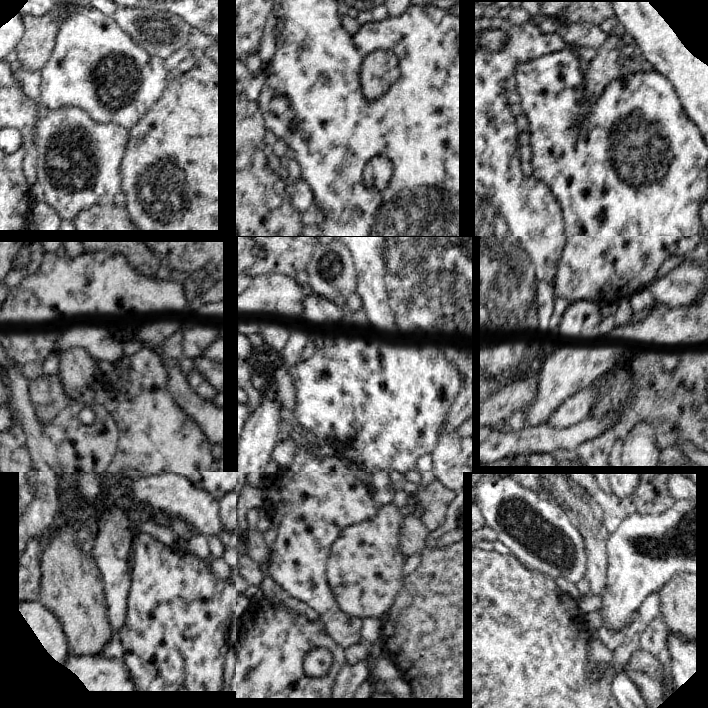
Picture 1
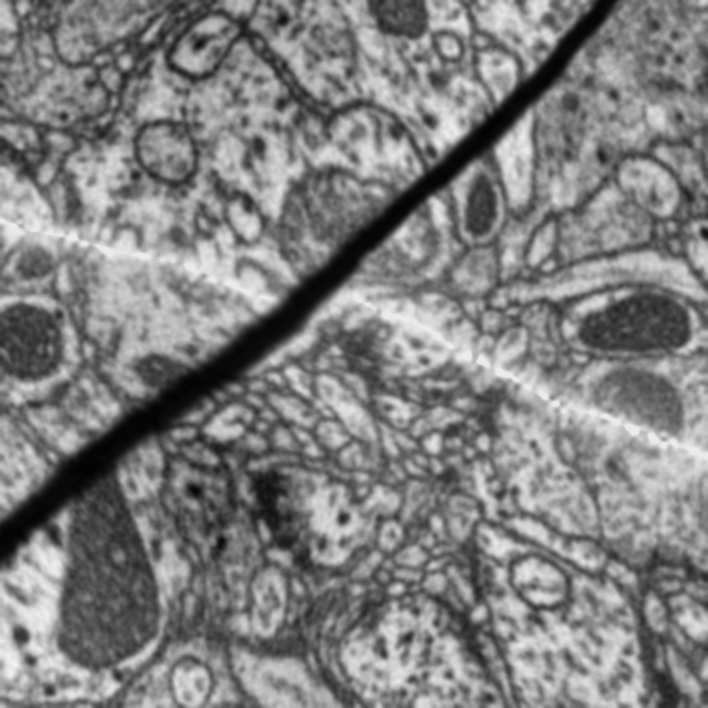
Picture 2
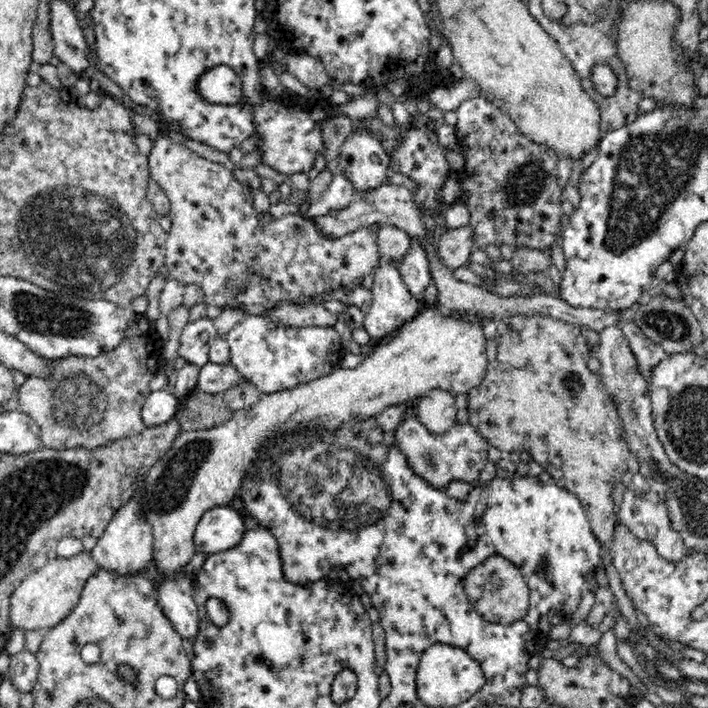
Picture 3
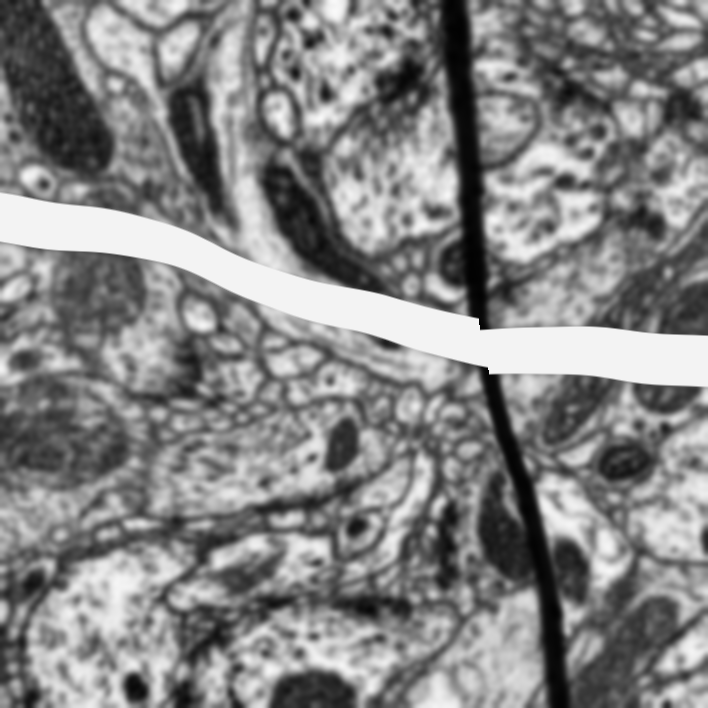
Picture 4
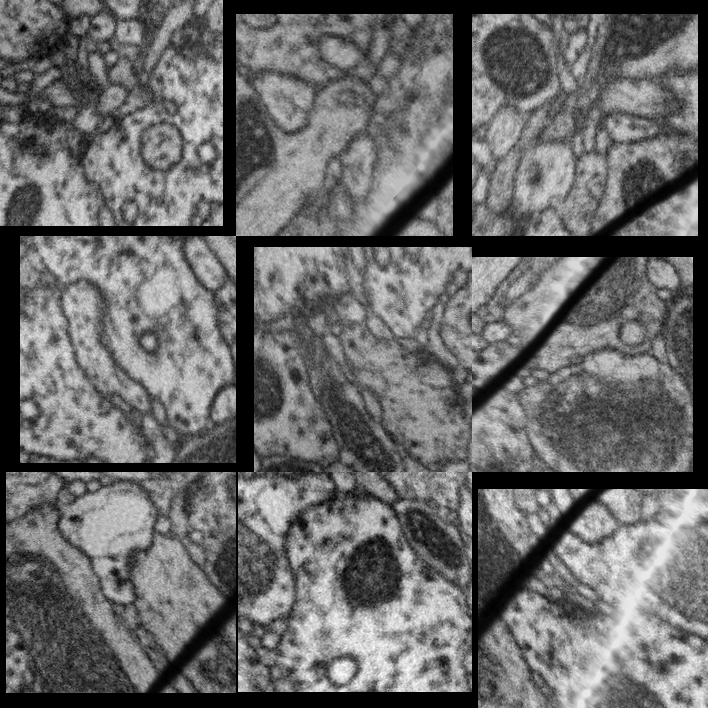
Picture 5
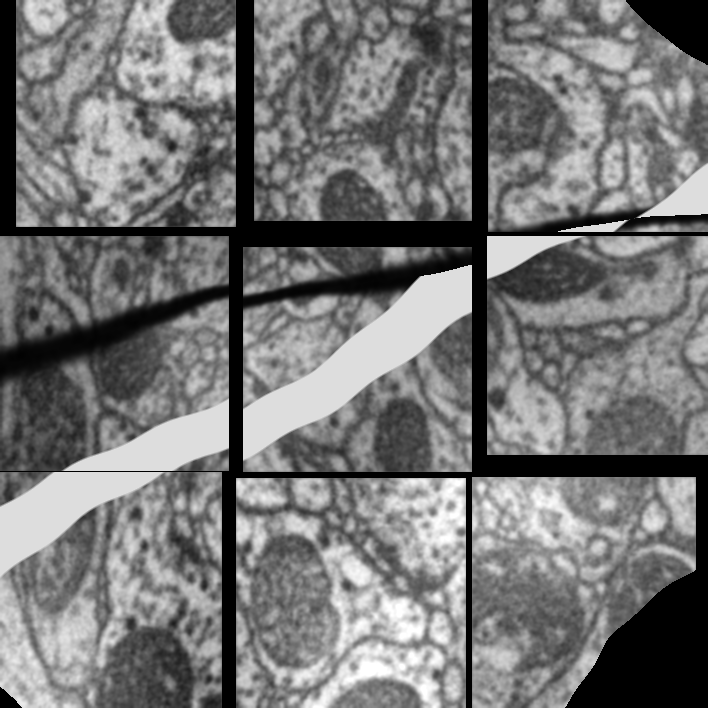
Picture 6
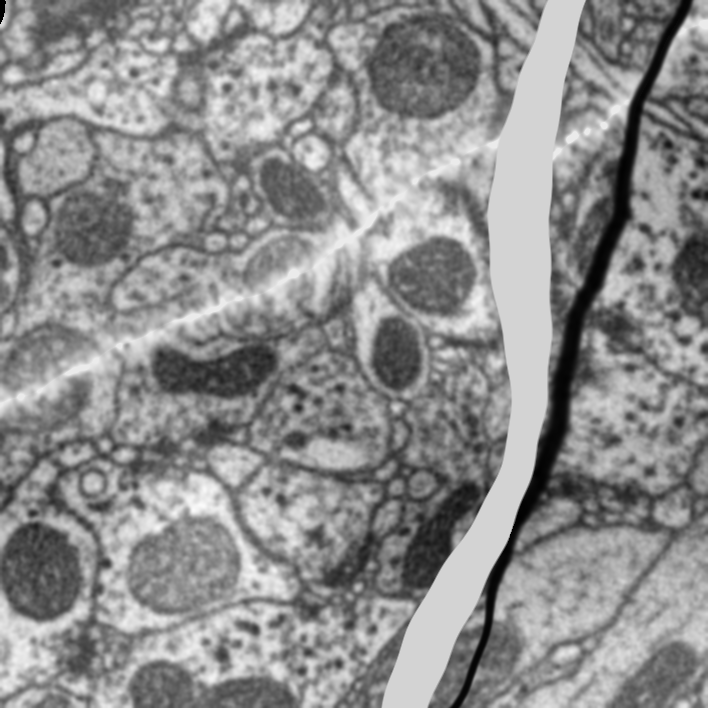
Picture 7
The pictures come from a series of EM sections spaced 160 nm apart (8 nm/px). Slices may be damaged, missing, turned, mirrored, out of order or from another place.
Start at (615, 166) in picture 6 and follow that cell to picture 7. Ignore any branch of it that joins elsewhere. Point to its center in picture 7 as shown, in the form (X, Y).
(423, 86)

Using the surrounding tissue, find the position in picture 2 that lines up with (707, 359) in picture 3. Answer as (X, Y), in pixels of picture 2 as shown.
(35, 424)

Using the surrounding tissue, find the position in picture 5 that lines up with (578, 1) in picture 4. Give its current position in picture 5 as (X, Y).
(107, 37)

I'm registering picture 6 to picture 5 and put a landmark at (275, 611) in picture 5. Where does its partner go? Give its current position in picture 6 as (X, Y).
(299, 677)

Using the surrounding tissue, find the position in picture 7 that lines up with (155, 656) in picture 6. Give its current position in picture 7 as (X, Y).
(269, 697)

